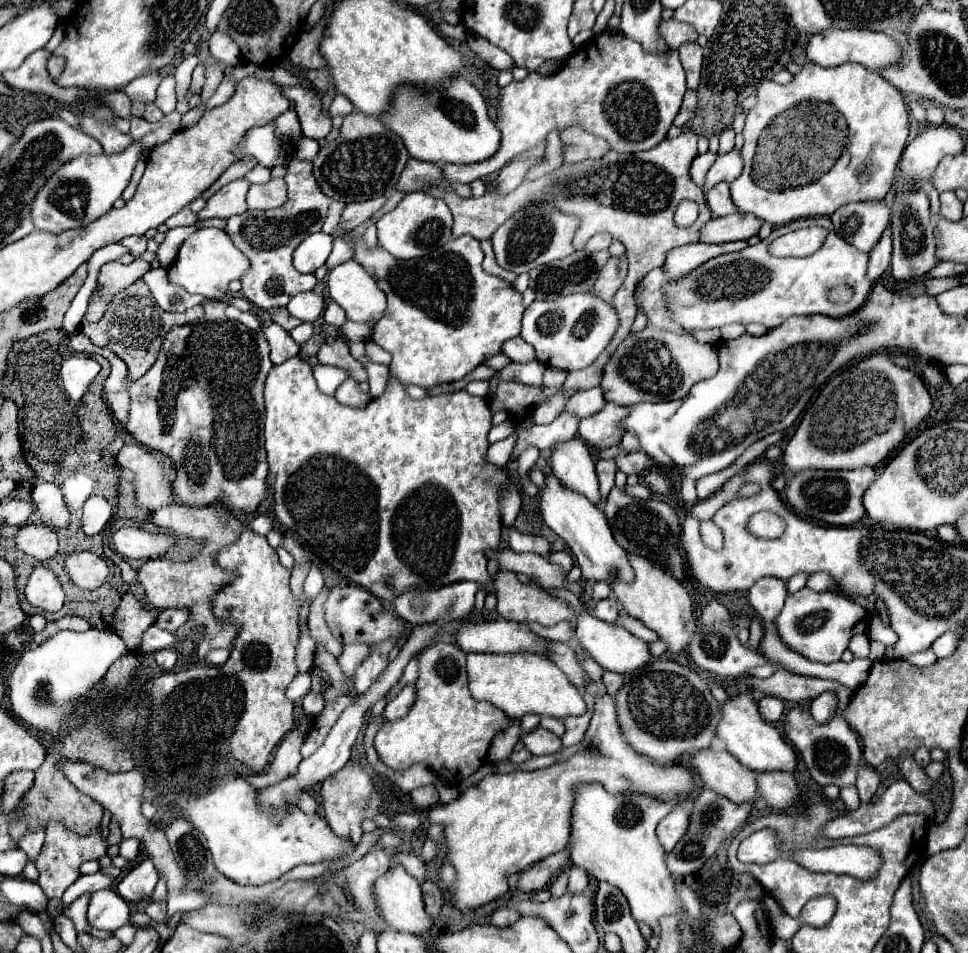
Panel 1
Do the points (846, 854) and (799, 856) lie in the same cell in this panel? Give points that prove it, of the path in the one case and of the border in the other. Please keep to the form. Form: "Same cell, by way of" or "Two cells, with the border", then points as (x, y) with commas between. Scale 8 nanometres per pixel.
Same cell, by way of (823, 859)

